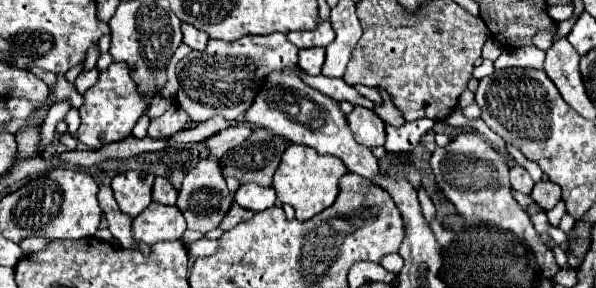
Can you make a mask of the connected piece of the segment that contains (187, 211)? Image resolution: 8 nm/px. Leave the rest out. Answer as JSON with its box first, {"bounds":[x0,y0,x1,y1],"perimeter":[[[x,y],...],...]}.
{"bounds":[177,158,233,234],"perimeter":[[[205,158],[193,170],[187,172],[187,176],[183,180],[183,188],[177,198],[177,206],[183,212],[189,230],[199,230],[205,234],[205,232],[217,228],[221,224],[223,216],[229,212],[231,204],[233,204],[233,194],[227,190],[219,160]]]}

